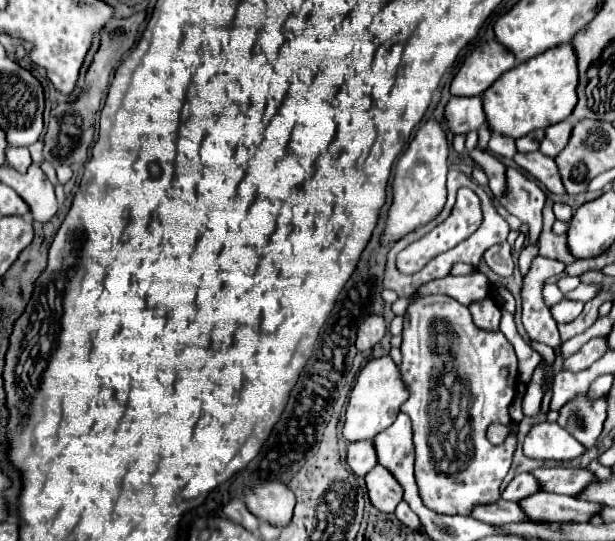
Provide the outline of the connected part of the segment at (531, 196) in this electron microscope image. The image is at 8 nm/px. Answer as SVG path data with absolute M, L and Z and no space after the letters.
M507 168L507 178L509 178L509 194L501 198L501 204L529 226L529 242L537 242L541 234L543 224L541 212L547 194L537 186L535 180L527 178L517 168Z

